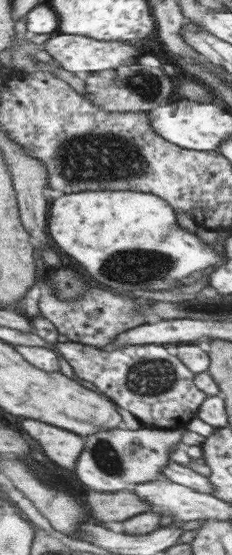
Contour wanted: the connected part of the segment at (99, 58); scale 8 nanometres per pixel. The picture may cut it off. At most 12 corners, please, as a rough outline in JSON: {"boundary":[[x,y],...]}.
{"boundary":[[56,33],[42,47],[77,75],[114,69],[140,43]]}

